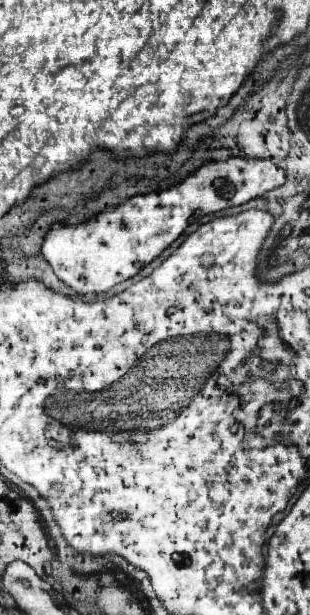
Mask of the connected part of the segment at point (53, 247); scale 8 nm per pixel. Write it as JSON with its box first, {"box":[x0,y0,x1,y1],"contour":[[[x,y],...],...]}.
{"box":[42,157,284,295],"contour":[[[228,157],[224,161],[208,161],[168,189],[148,195],[134,195],[116,207],[110,205],[98,211],[84,223],[52,223],[44,235],[42,253],[58,279],[62,279],[70,289],[80,295],[102,293],[134,277],[138,269],[146,267],[154,257],[158,257],[172,241],[180,237],[194,213],[204,217],[220,209],[248,203],[250,199],[284,185],[284,181],[284,171],[266,159]]]}

